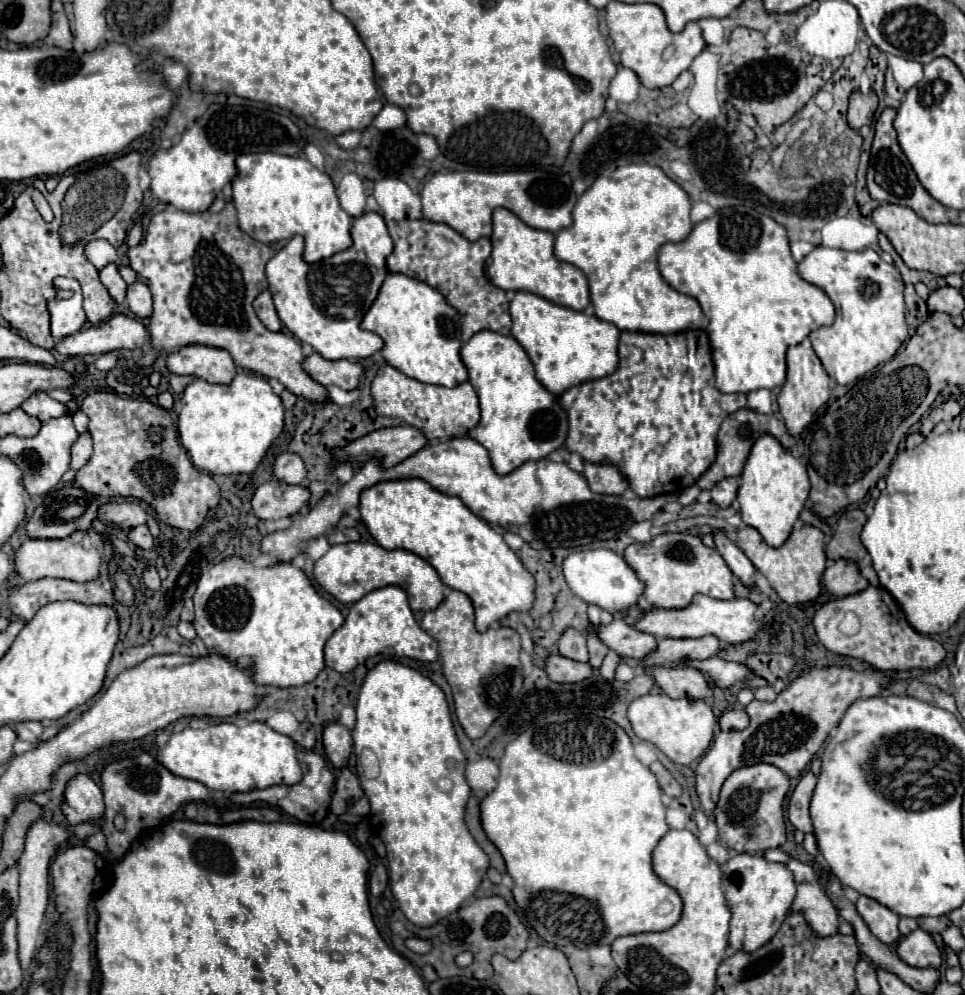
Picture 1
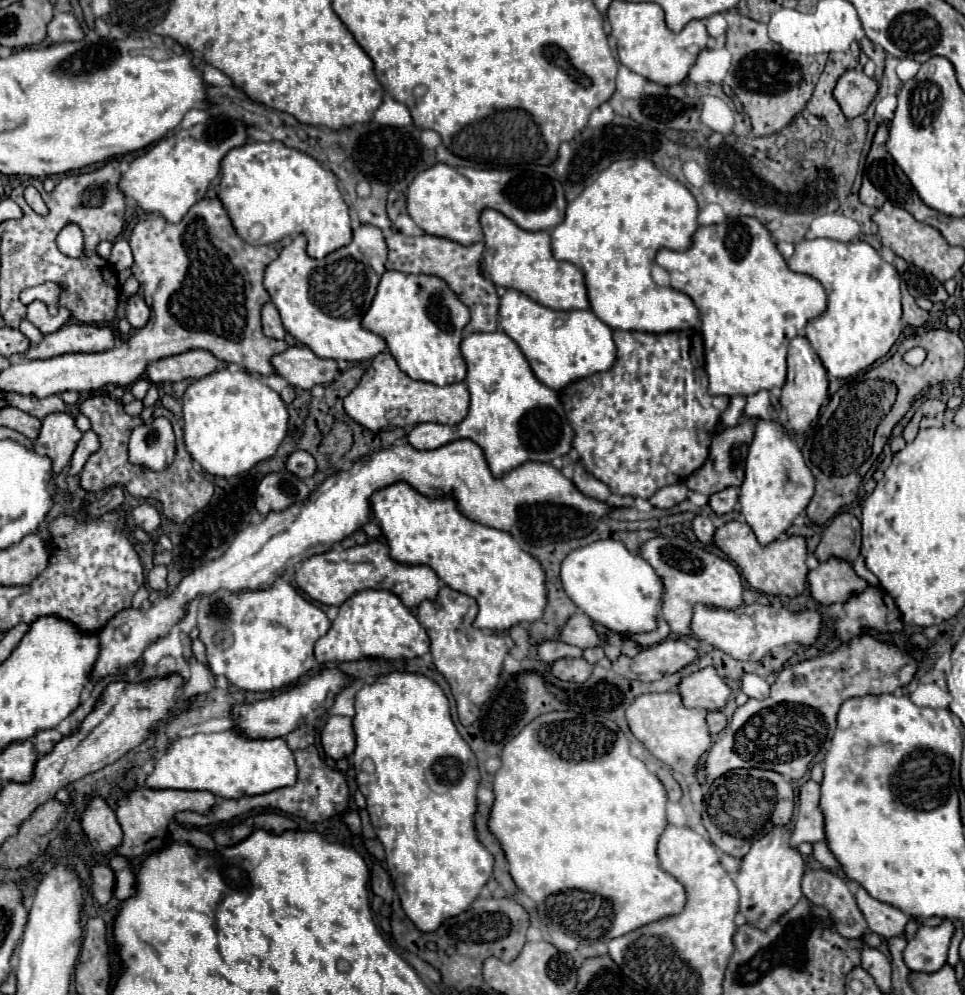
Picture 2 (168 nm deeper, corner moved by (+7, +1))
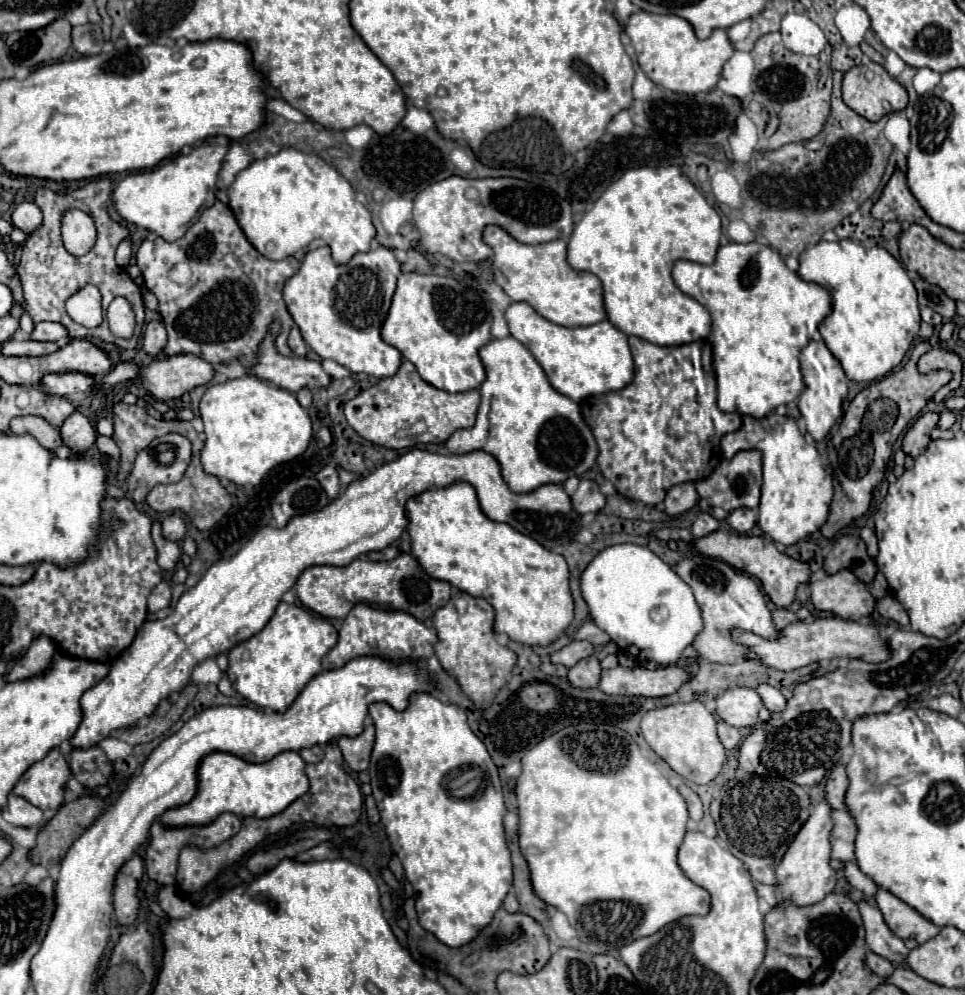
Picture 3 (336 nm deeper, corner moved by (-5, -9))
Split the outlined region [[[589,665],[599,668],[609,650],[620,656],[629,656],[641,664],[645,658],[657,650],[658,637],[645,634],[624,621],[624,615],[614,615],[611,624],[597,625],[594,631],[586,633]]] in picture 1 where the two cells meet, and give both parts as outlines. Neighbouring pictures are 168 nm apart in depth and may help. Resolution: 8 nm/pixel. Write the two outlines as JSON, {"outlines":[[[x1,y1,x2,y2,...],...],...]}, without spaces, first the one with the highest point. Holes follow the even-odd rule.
{"outlines":[[[614,615,611,624,597,625,594,631,598,634,598,639,601,639,610,650,620,656,632,657,640,664,657,650,659,644,659,639,655,635,645,634,625,623,624,615]],[[588,631,586,633,586,639,590,656,589,665,592,668,599,668,610,649,606,647,605,643,601,642,601,639,598,639,598,634,595,631]]]}

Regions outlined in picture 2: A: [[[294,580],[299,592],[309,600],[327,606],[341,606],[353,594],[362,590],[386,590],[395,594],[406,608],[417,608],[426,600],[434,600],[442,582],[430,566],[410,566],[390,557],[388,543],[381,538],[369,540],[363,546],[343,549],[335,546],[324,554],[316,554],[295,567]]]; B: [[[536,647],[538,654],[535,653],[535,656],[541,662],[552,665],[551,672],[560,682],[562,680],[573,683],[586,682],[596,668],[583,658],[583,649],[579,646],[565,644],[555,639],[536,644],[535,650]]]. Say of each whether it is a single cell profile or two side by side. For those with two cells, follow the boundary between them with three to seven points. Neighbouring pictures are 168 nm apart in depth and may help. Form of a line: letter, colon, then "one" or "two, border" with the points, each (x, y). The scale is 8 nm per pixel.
A: one
B: two, border (582, 657), (561, 657), (550, 664)

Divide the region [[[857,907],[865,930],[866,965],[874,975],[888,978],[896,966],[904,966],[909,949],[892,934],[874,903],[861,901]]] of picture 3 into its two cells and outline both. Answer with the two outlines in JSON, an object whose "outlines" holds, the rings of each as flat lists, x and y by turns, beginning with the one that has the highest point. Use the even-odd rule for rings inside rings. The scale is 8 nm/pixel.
{"outlines":[[[867,901,859,902,857,907,864,925,866,951,872,951,874,954,878,954,878,956,890,960,895,966,904,966,909,949,905,946,905,943,901,938,892,934,888,925,884,923,884,918,882,917,880,910,875,907,874,903]],[[872,951,864,952,864,957,866,965,868,965,868,968,874,972,874,975,885,979,894,973,896,966,893,965,890,960,886,960,886,958,882,958,882,956,878,956,878,954,874,954]]]}

